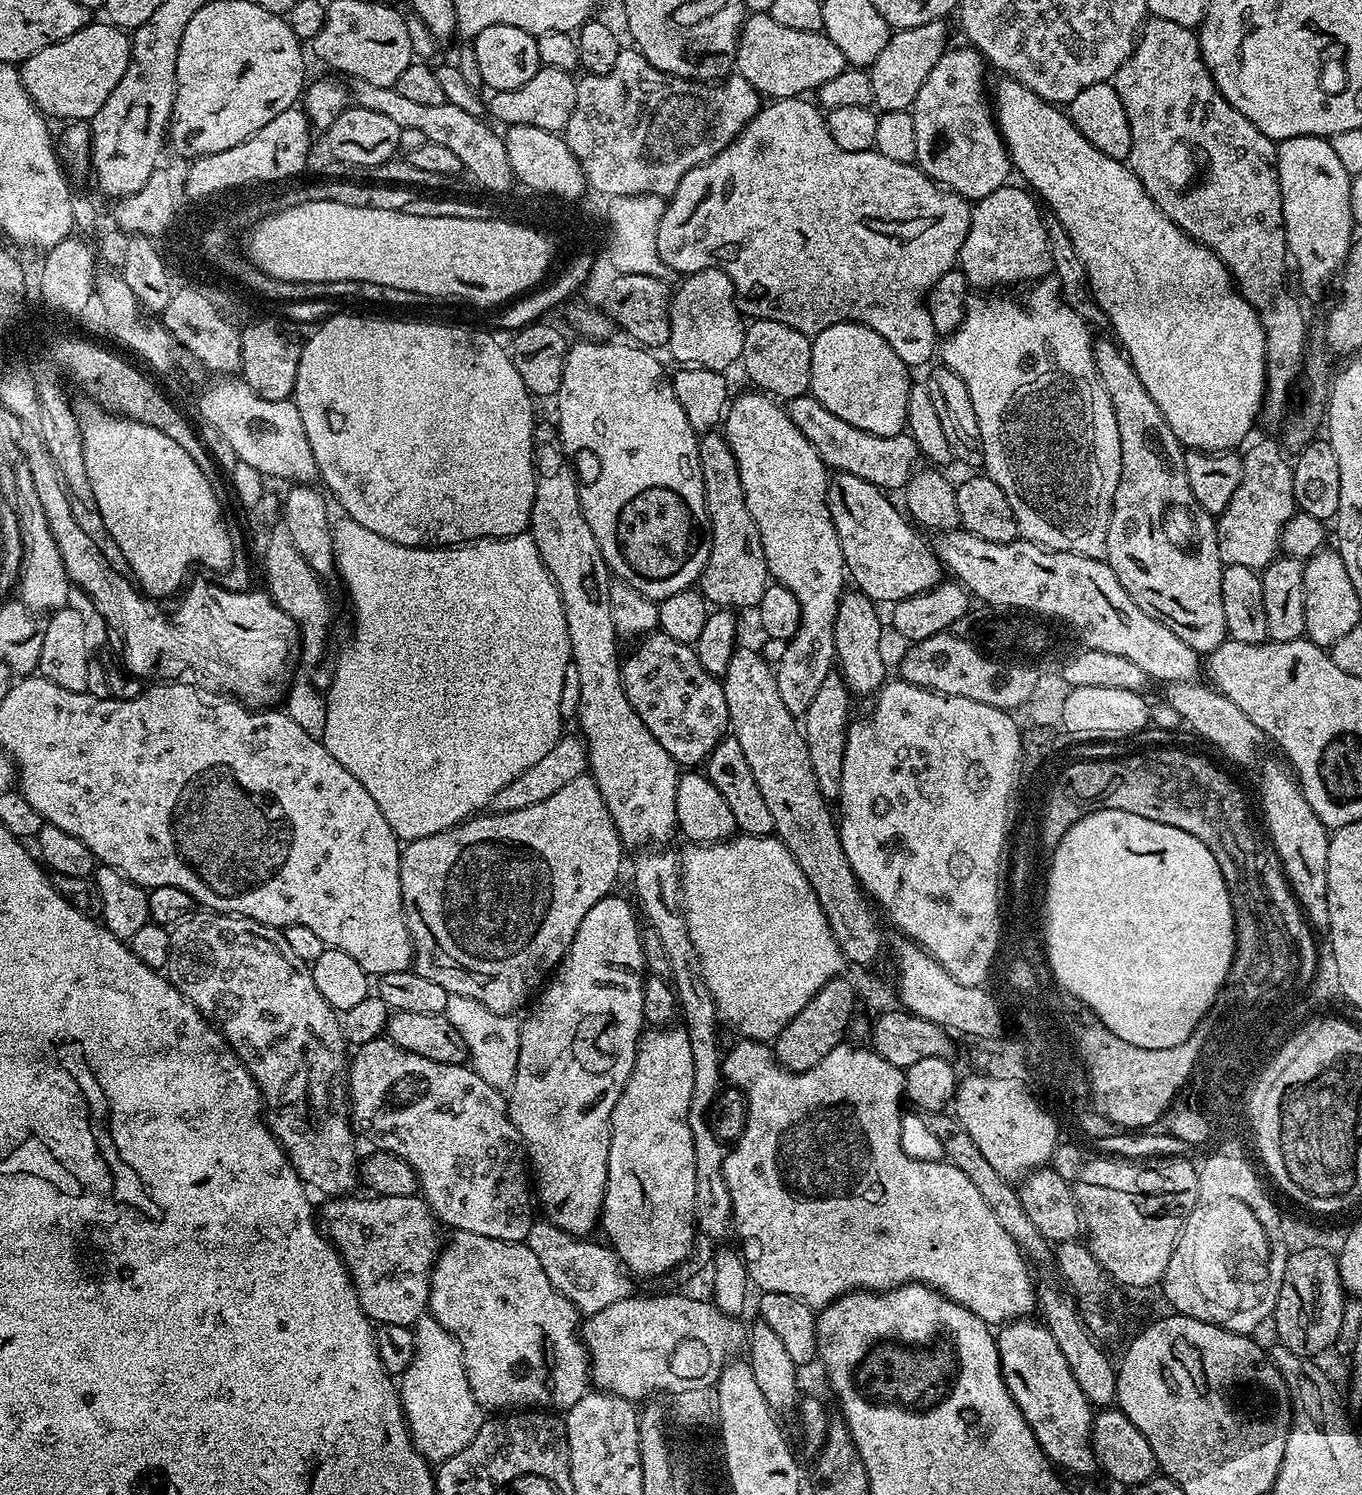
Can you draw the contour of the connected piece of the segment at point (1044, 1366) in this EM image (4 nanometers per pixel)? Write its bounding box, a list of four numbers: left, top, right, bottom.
[995,1318,1098,1476]

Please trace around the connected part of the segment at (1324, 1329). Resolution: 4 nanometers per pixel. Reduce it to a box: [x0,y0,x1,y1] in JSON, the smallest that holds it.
[1276,1248,1346,1358]

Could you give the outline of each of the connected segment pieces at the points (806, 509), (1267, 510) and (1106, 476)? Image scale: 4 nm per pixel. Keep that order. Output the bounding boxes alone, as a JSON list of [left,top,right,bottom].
[[722,390,846,718],[1216,440,1297,570],[938,291,1122,560]]

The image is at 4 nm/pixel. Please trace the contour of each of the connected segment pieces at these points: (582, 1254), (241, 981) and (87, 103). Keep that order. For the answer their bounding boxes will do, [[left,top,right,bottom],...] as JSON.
[[526,1222,634,1318],[166,910,358,1198],[19,22,132,122]]

